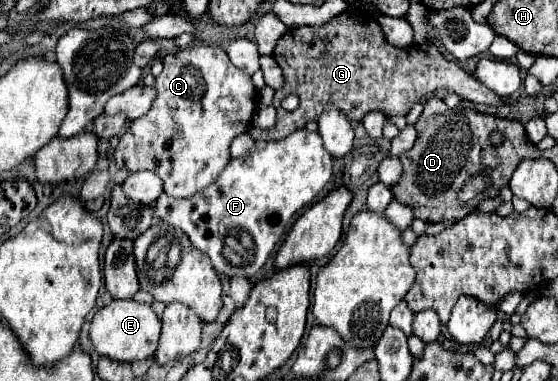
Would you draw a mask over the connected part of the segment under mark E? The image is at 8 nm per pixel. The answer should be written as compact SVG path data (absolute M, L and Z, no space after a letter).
M112 299L106 307L98 309L90 325L90 341L98 355L110 357L114 361L138 361L154 355L160 337L160 319L150 305L138 303L134 299Z

